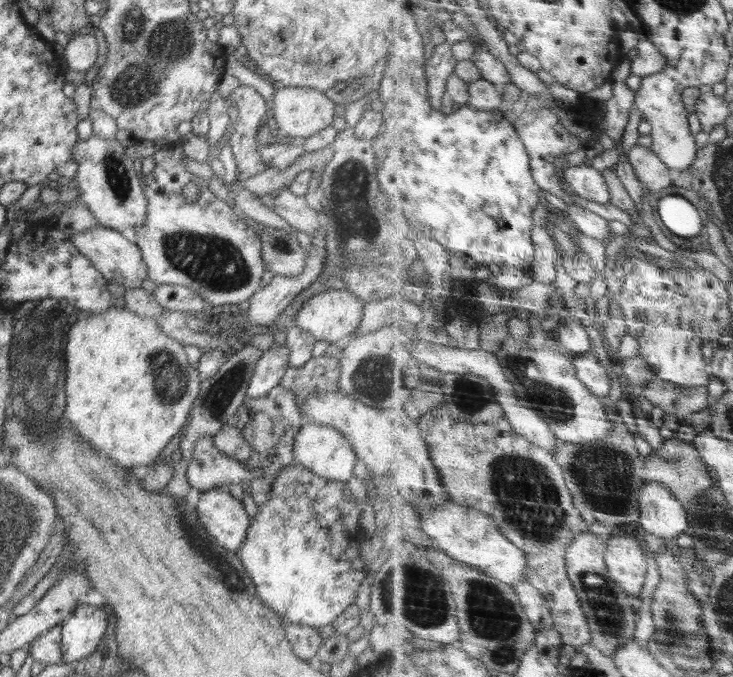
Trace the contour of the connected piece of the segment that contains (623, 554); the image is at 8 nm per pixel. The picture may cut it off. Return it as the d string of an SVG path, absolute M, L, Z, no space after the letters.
M615 535L608 538L606 563L612 578L620 582L627 593L639 597L646 584L648 560L645 544L634 536Z

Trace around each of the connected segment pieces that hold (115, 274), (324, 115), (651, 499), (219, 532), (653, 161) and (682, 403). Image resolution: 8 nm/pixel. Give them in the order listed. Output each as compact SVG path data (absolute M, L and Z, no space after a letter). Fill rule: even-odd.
M92 227L73 233L71 241L107 280L116 280L116 283L125 287L126 290L142 288L142 281L147 277L146 263L143 261L138 245L127 239L122 233L108 227Z
M283 87L278 88L269 103L274 108L272 124L280 132L280 136L306 138L324 130L333 124L336 110L335 103L323 92L310 88Z
M650 483L641 492L640 524L647 533L676 539L690 528L688 506L663 483Z
M226 488L206 490L200 495L196 508L197 520L226 552L238 554L252 518L240 500L233 498Z
M637 144L628 156L638 179L646 185L650 192L658 192L658 190L672 186L671 168L660 159L654 150Z
M654 378L648 386L640 390L645 398L654 406L659 406L665 412L675 413L686 419L694 412L700 412L712 402L708 385L681 387L670 381Z

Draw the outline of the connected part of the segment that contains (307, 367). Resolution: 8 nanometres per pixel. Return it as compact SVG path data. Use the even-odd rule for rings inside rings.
M312 357L304 366L288 366L281 380L284 388L293 392L298 404L314 391L339 392L340 363L337 357Z

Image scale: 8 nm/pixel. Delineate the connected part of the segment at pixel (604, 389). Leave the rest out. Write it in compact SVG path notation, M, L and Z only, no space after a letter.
M595 352L584 354L573 354L574 364L577 366L578 374L582 382L593 391L594 394L602 398L607 397L612 392L610 384L610 374L608 370L600 364L600 360Z

